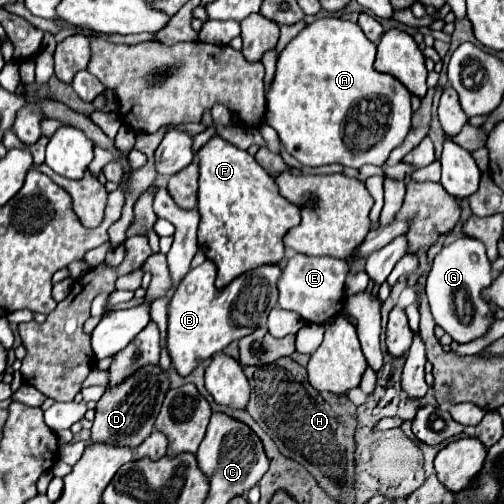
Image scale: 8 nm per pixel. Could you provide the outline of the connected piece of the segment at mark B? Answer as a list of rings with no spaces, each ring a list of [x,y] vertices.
[[[206,260],[190,270],[176,288],[168,306],[168,352],[178,374],[188,376],[200,362],[222,352],[232,340],[252,334],[256,328],[266,326],[270,310],[278,304],[278,278],[282,276],[280,264],[262,264],[234,278],[228,286],[216,288],[216,264]]]

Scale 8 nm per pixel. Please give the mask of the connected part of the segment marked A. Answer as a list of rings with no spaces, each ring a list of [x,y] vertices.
[[[326,16],[308,24],[292,38],[276,60],[276,72],[266,92],[266,122],[278,132],[286,152],[302,166],[326,166],[340,162],[350,168],[364,164],[382,166],[390,152],[400,146],[410,132],[410,92],[386,72],[374,68],[376,44],[366,40],[366,34],[356,22]]]

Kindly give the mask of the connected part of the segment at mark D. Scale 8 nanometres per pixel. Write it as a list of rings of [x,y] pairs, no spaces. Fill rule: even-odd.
[[[148,364],[128,378],[124,378],[120,384],[110,384],[110,370],[92,370],[88,378],[82,382],[82,388],[88,386],[104,386],[106,392],[98,400],[96,406],[96,418],[92,426],[92,436],[90,444],[112,444],[112,446],[124,446],[124,448],[138,448],[152,432],[154,432],[154,422],[160,412],[162,400],[170,388],[170,378],[168,374],[156,364]]]

